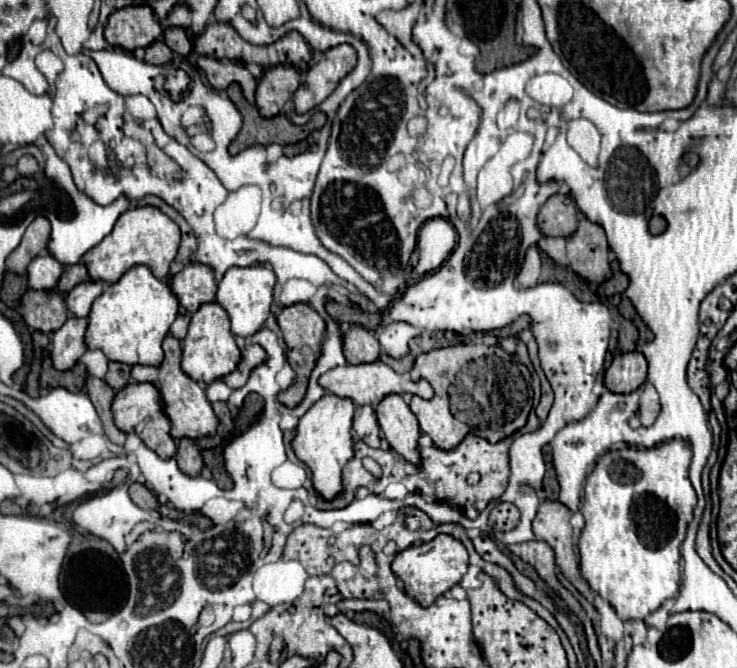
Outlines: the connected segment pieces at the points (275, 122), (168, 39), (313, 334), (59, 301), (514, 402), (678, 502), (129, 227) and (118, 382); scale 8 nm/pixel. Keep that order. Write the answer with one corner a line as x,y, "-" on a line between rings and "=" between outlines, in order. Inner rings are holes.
233,82
233,84
227,88
227,94
229,94
229,98
233,98
233,102
237,102
237,108
241,110
241,116
243,116
243,126
241,126
239,134
235,136
235,140
233,140
231,146
229,146
229,152
231,152
231,154
237,154
237,152
241,152
241,150
245,150
245,148
249,148
249,146
255,146
255,144
263,144
263,146
273,144
273,142
277,142
277,144
281,144
281,146
285,146
285,144
295,144
295,142
299,142
299,140
305,140
309,132
323,127
327,120
326,115
320,111
316,112
305,126
295,126
285,114
277,114
277,116
273,116
273,118
263,118
263,116
259,114
259,110
245,100
245,96
243,96
243,92
241,92
241,86
239,86
237,82
=
177,26
167,28
167,30
163,32
163,40
165,40
165,44
167,44
173,52
177,52
177,54
181,54
181,56
187,56
187,54
191,52
191,42
189,42
189,38
187,38
185,28
177,28
=
293,304
293,306
287,306
281,310
281,314
277,316
277,322
279,322
279,328
283,332
283,340
287,344
287,362
291,364
291,368
295,370
295,382
279,392
279,402
293,408
297,406
303,398
305,398
305,390
307,390
307,380
309,380
309,374
315,366
315,360
319,358
321,354
321,342
323,342
323,334
325,334
325,322
323,318
309,306
309,304
=
27,290
21,298
23,320
31,330
51,334
69,318
65,298
55,290
=
459,344
429,350
417,356
411,376
413,380
425,378
435,390
431,400
413,396
409,406
417,416
421,430
427,432
433,444
443,450
453,450
467,434
477,434
489,442
497,442
525,426
527,414
531,412
529,386
511,354
499,346
-
443,372
449,376
443,378
=
667,440
653,448
621,448
603,454
587,476
583,516
585,528
579,538
581,574
589,586
607,600
621,620
643,620
655,612
667,598
673,598
681,580
679,546
687,524
693,520
697,494
689,480
691,446
685,440
=
141,206
125,210
119,220
115,222
113,230
97,244
93,250
89,250
81,260
87,266
87,272
91,280
103,280
103,282
117,282
131,266
145,264
153,270
157,278
165,278
169,274
169,266
177,254
181,234
179,226
167,216
161,214
161,210
153,206
=
109,362
109,370
105,374
105,382
113,390
121,390
131,382
131,366
123,362

